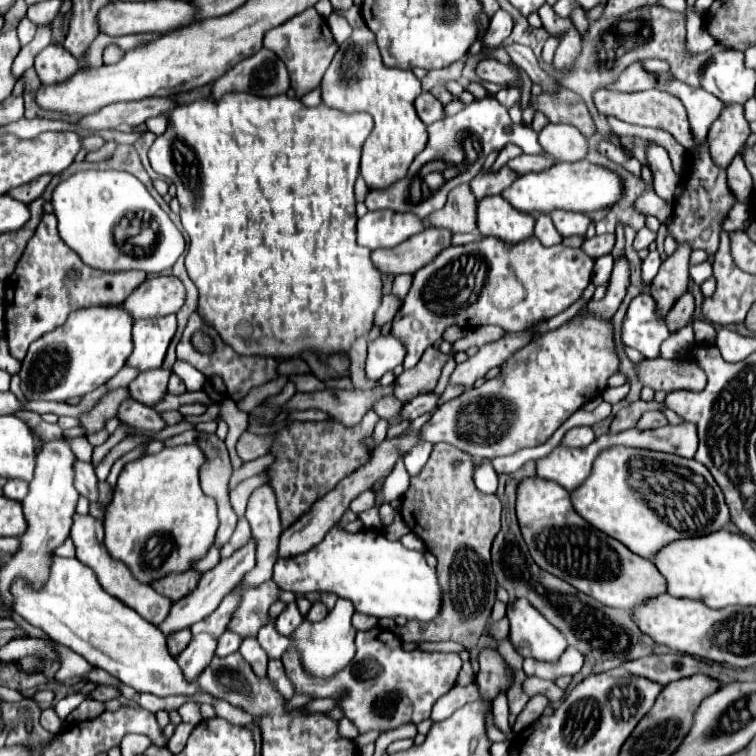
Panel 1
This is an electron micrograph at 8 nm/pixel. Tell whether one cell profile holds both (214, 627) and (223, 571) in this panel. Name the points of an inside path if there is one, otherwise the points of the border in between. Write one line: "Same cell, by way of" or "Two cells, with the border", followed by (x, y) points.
Two cells, with the border (190, 629), (190, 626), (200, 622), (200, 620), (204, 620), (206, 616), (214, 612), (220, 605), (220, 602), (235, 587), (240, 586)

